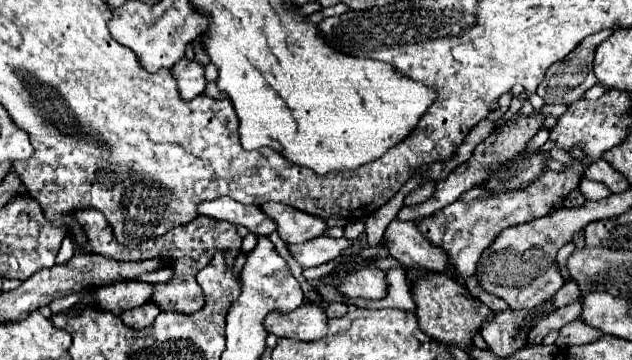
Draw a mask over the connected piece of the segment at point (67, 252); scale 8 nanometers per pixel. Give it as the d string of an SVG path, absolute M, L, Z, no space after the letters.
M66 236L66 238L62 240L62 248L60 248L58 256L56 256L56 264L66 264L72 256L74 256L74 242Z

